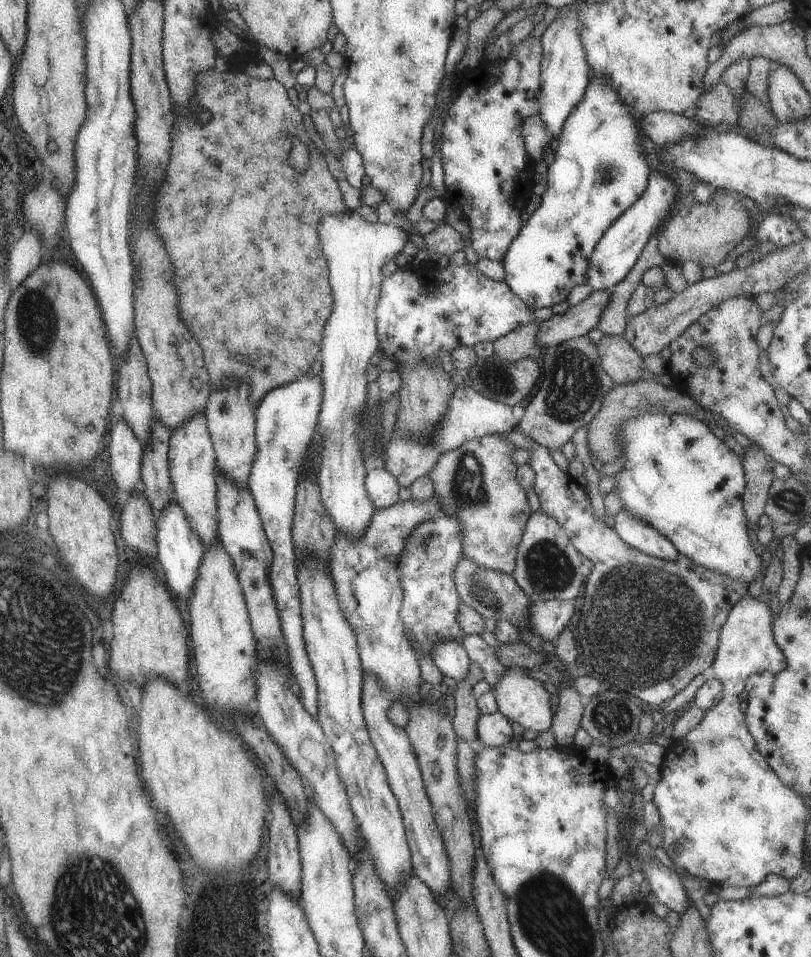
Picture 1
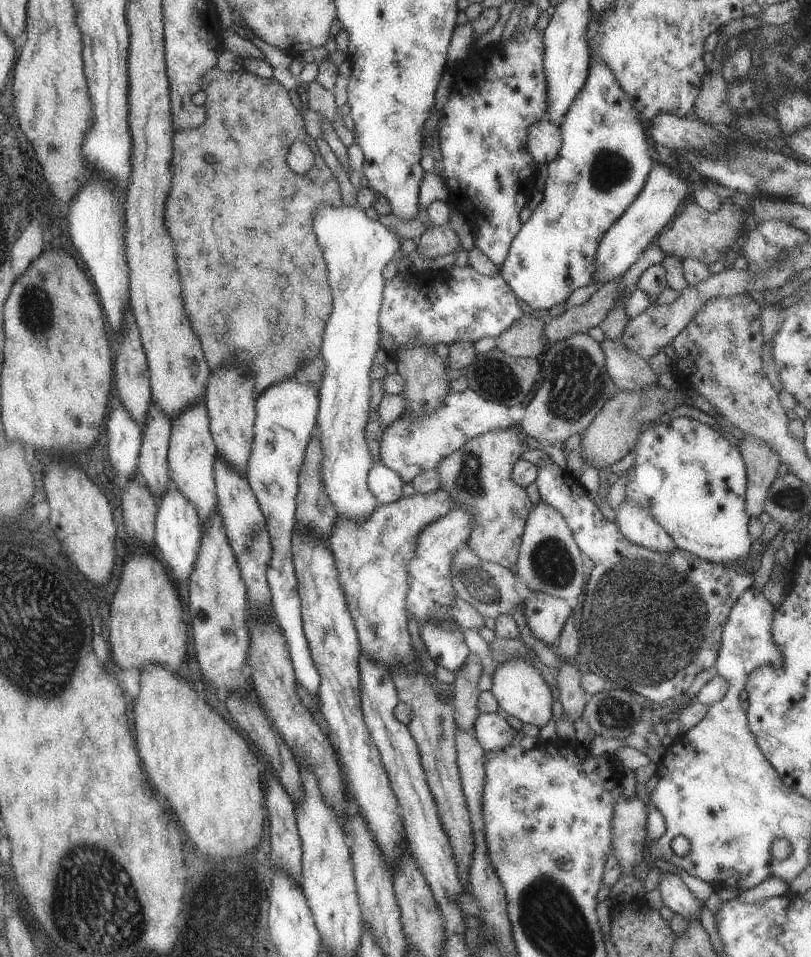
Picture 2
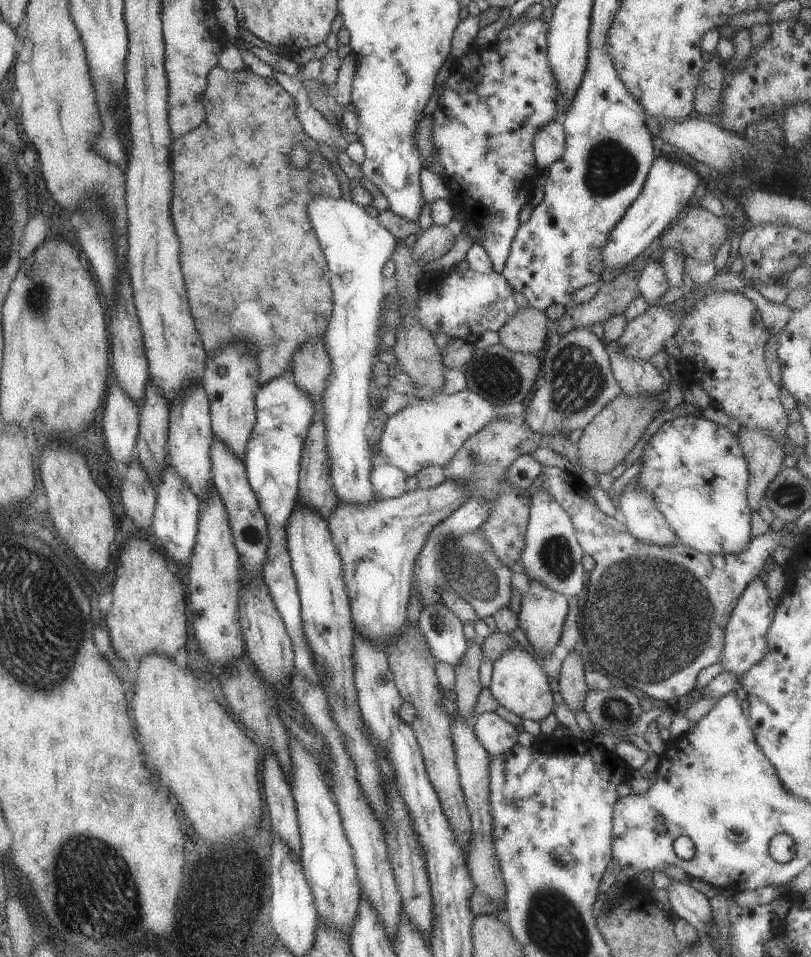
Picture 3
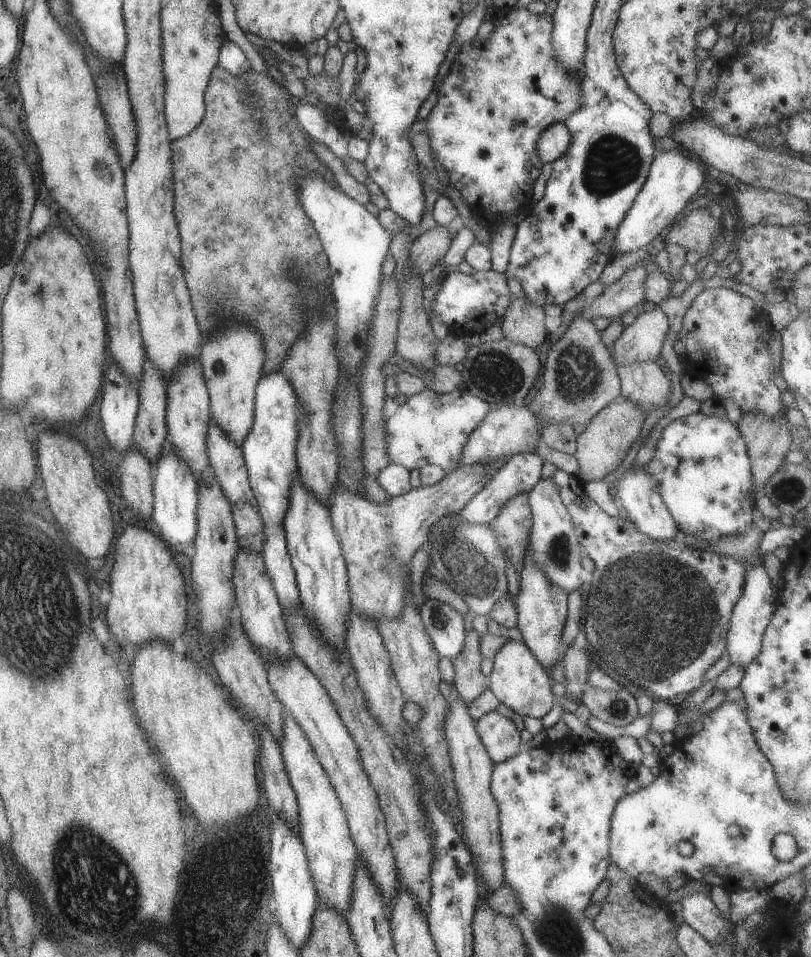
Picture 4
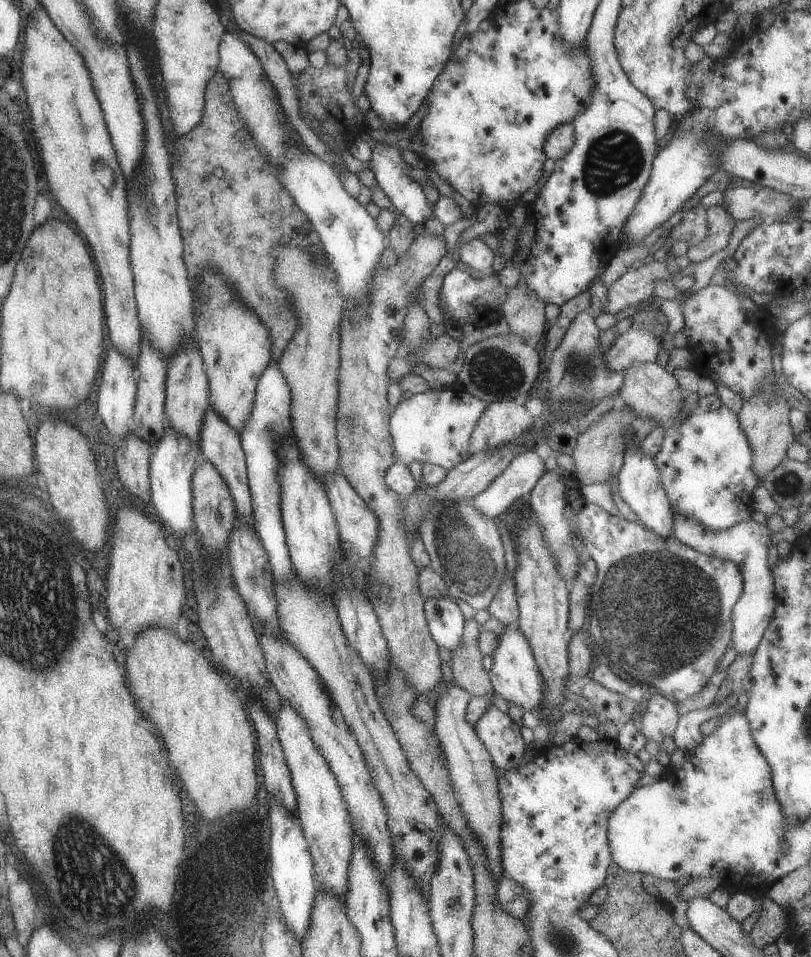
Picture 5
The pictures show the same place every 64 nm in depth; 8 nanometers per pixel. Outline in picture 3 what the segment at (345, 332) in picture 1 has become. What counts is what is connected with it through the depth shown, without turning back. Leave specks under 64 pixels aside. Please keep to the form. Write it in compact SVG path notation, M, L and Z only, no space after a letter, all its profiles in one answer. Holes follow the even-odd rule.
M317 195L309 204L312 228L328 260L333 297L333 312L323 337L331 374L321 395L329 478L339 504L368 505L377 500L369 478L374 468L373 450L365 428L376 414L371 404L371 374L381 345L380 318L387 291L382 270L393 259L398 241L352 200Z

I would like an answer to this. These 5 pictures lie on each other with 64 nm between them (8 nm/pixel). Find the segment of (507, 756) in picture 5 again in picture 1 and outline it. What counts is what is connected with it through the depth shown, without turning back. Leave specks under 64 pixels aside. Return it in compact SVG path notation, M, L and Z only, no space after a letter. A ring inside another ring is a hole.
M499 710L481 715L477 720L478 743L487 747L508 745L512 738L512 723Z

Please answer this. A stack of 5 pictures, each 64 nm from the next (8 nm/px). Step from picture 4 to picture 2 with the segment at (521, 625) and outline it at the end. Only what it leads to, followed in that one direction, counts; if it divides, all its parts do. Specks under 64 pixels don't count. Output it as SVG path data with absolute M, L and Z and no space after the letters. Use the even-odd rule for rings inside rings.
M532 592L523 600L523 612L532 634L548 647L555 645L564 623L572 615L564 598L556 598L544 592Z

